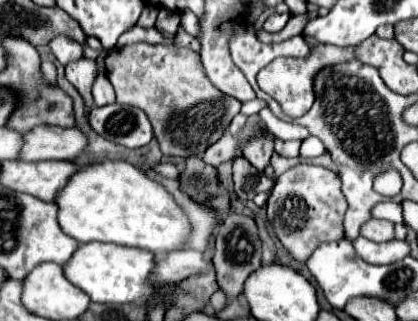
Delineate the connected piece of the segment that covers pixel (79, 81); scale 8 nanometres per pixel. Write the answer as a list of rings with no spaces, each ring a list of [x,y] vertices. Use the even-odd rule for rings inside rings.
[[[80,57],[80,61],[70,61],[66,65],[66,79],[80,91],[80,95],[84,97],[84,103],[86,103],[86,111],[88,111],[92,107],[90,87],[92,87],[92,83],[96,79],[94,59]]]

